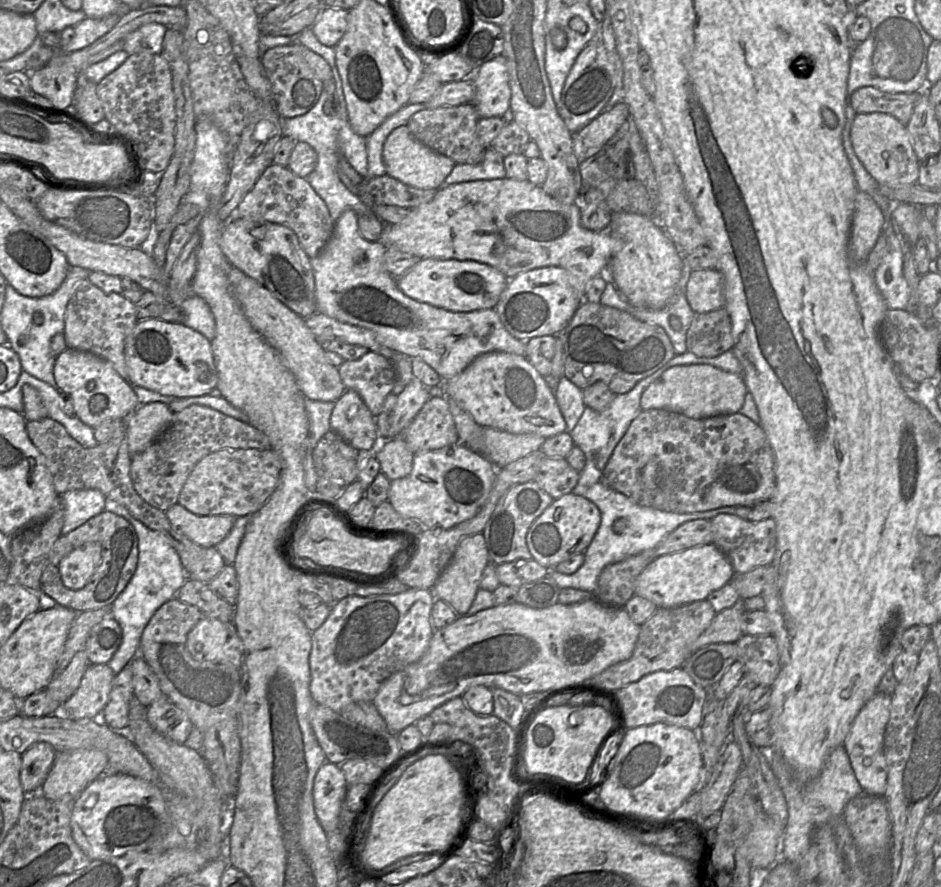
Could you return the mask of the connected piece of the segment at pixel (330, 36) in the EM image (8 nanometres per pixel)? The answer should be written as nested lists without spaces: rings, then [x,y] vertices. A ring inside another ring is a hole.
[[[322,7],[319,18],[311,27],[316,38],[325,46],[336,47],[348,26],[349,11]]]

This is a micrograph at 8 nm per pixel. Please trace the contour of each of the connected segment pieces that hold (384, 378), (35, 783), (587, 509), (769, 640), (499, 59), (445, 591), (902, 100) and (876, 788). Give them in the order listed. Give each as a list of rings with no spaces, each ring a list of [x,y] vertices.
[[[368,351],[357,360],[344,361],[338,370],[346,390],[357,392],[376,417],[397,381],[391,360]]]
[[[38,742],[21,755],[20,783],[27,796],[39,793],[56,754],[49,743]]]
[[[568,493],[555,499],[530,526],[526,543],[534,560],[553,570],[559,563],[584,553],[593,540],[601,521],[599,508],[589,499]]]
[[[743,634],[736,642],[738,659],[744,666],[744,674],[755,676],[759,685],[771,686],[780,672],[780,655],[775,638],[770,635],[751,636]]]
[[[503,54],[487,61],[465,79],[474,83],[475,95],[471,103],[480,118],[503,117],[506,123],[513,121],[509,73]]]
[[[482,533],[463,538],[431,589],[435,598],[448,603],[458,615],[466,615],[479,589],[483,571],[489,562],[489,554]]]
[[[867,86],[854,91],[850,104],[857,114],[885,113],[907,125],[919,98],[920,92],[888,93]]]
[[[877,692],[860,710],[842,746],[848,754],[855,777],[864,793],[883,796],[886,788],[887,764],[883,751],[884,731],[890,716],[891,697]]]

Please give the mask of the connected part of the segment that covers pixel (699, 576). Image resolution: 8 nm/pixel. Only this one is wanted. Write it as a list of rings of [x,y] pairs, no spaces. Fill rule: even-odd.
[[[709,543],[659,556],[638,575],[634,593],[651,601],[658,608],[672,608],[706,600],[710,593],[730,583],[734,574],[728,557],[716,545]]]

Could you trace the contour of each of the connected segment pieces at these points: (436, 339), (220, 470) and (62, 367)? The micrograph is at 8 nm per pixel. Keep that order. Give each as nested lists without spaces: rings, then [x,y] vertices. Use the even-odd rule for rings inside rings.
[[[351,209],[345,210],[334,222],[333,233],[323,250],[310,259],[314,274],[317,313],[371,330],[378,341],[388,349],[427,363],[443,382],[456,377],[477,357],[488,352],[500,351],[525,356],[526,341],[515,338],[505,329],[495,308],[452,312],[406,296],[398,288],[397,278],[386,269],[386,247],[379,241],[370,242],[361,236],[358,216]]]
[[[222,449],[196,464],[180,492],[178,503],[200,516],[251,516],[275,491],[281,470],[282,460],[273,449]]]
[[[67,348],[55,357],[53,375],[58,390],[70,395],[74,415],[93,429],[106,420],[122,420],[128,418],[140,405],[133,385],[123,379],[107,360],[92,353]]]

